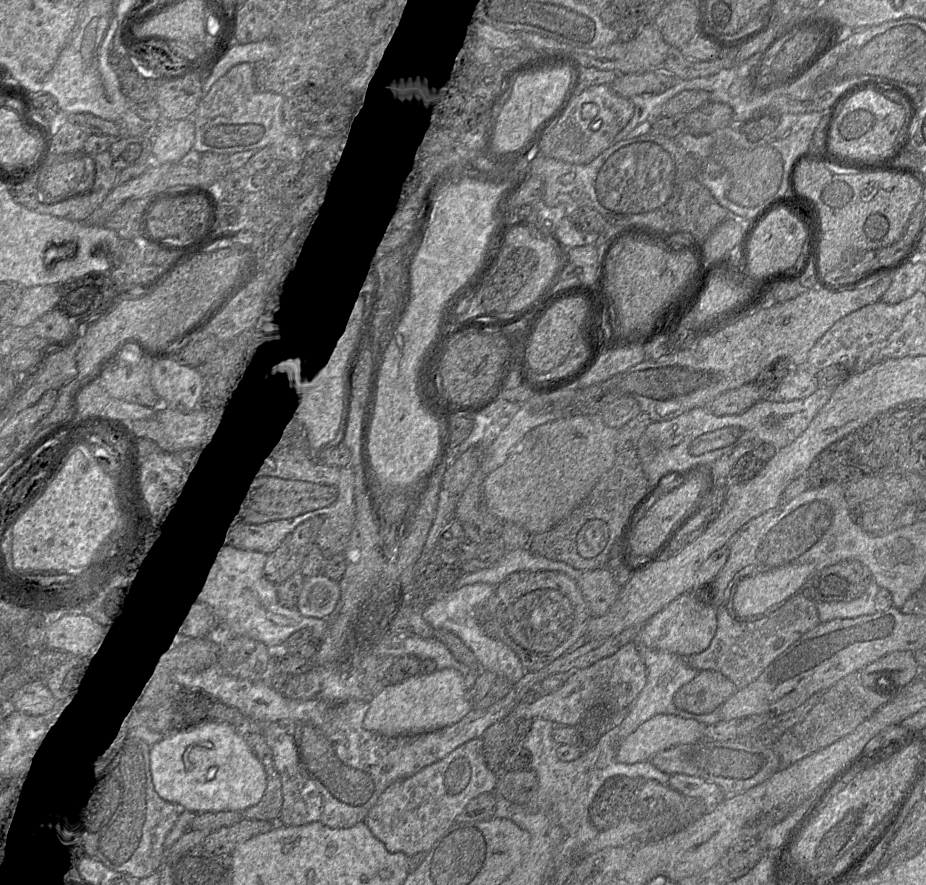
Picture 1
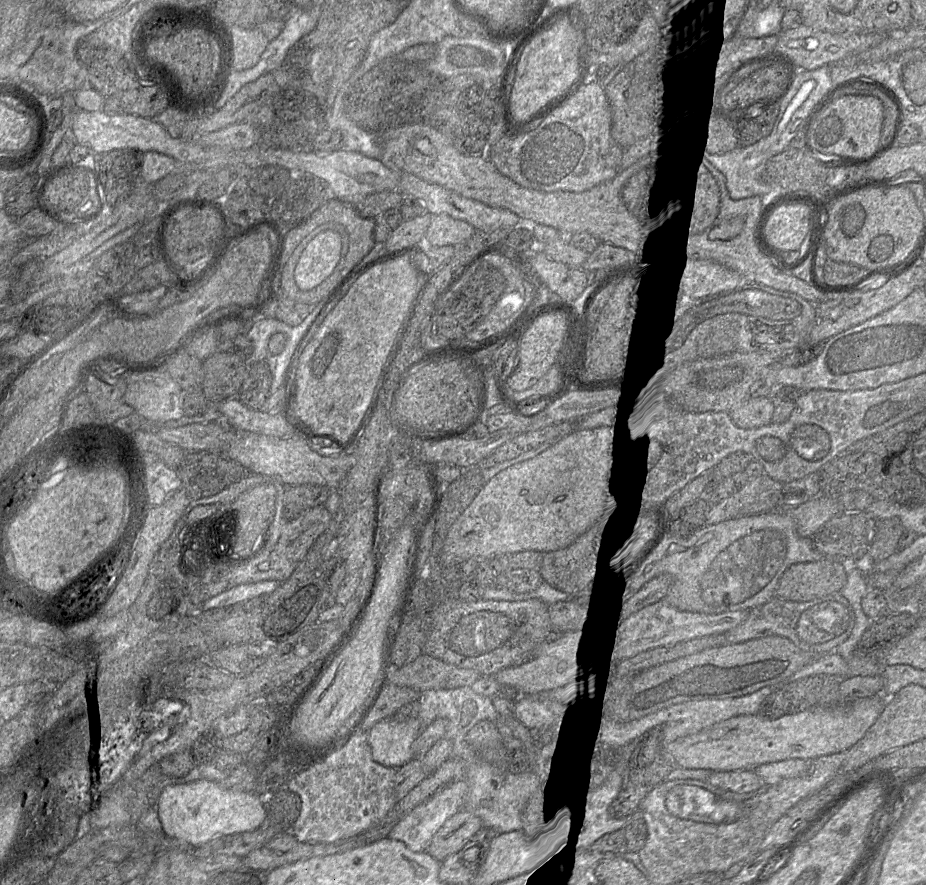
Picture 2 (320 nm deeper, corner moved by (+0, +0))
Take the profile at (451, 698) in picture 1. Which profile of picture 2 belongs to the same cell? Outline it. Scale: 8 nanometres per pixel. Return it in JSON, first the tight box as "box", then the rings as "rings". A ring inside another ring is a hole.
{"box":[367,716,422,768],"rings":[[[394,716],[377,722],[367,734],[373,759],[384,766],[400,768],[415,757],[412,744],[422,730],[418,717]]]}

